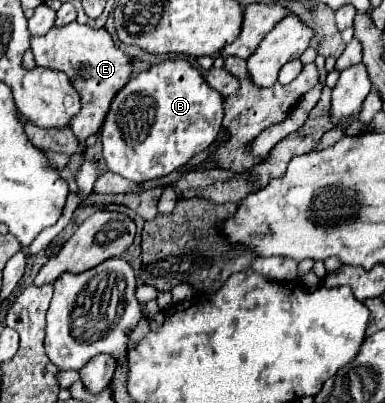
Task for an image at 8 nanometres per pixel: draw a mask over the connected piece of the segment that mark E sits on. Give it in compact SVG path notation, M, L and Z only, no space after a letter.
M78 22L66 24L62 28L52 28L46 36L34 36L30 48L38 66L56 68L64 72L70 78L72 86L78 90L82 110L70 120L70 130L78 138L78 144L84 148L86 138L100 130L114 94L124 88L124 84L130 80L134 58L116 46L106 28L94 30Z

